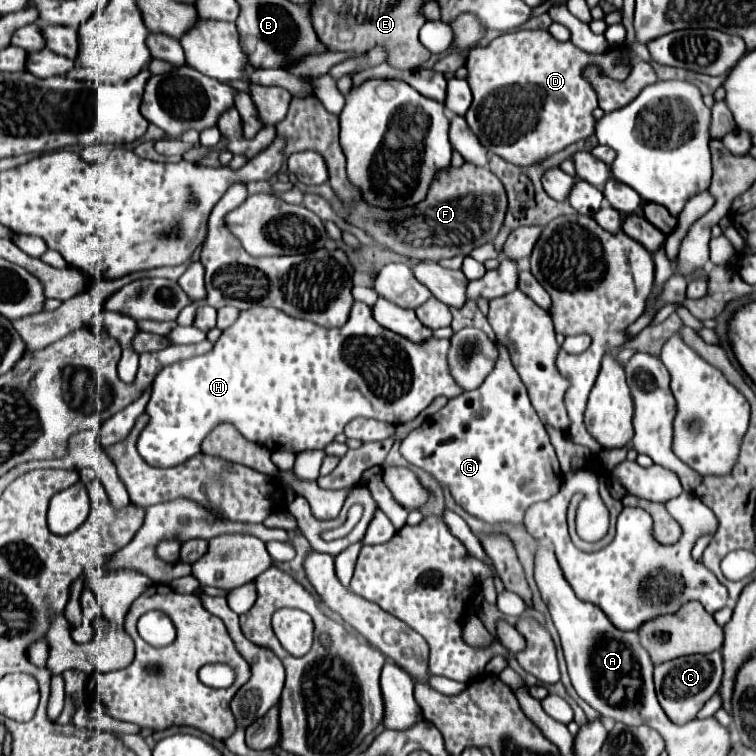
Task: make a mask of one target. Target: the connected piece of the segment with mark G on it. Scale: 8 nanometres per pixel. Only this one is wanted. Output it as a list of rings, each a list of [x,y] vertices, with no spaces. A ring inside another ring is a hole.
[[[497,343],[499,359],[481,387],[473,391],[465,391],[459,397],[449,399],[449,403],[437,411],[433,417],[423,421],[421,427],[413,429],[401,441],[401,455],[415,467],[431,473],[443,487],[449,487],[453,499],[471,515],[487,521],[523,521],[523,515],[529,505],[537,501],[551,499],[561,485],[561,469],[555,455],[555,449],[549,441],[549,433],[541,423],[537,411],[533,409],[527,389],[515,373],[511,363],[511,353],[503,343]]]

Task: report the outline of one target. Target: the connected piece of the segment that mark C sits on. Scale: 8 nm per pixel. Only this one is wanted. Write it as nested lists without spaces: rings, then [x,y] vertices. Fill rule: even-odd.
[[[713,651],[709,655],[687,655],[687,657],[677,657],[665,663],[655,665],[655,691],[657,699],[677,725],[683,725],[699,713],[699,709],[711,699],[711,695],[721,687],[723,679],[723,655],[721,651]]]

